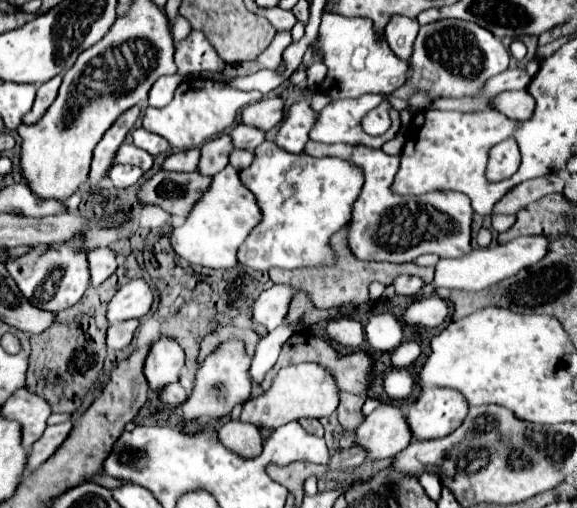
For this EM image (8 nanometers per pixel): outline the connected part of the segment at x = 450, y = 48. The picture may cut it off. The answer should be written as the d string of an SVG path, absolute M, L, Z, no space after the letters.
M443 20L419 28L415 40L415 54L411 56L413 74L405 86L401 86L395 98L409 98L413 90L429 92L433 98L461 98L473 96L485 84L487 78L507 70L509 52L489 30L465 22L465 20Z

